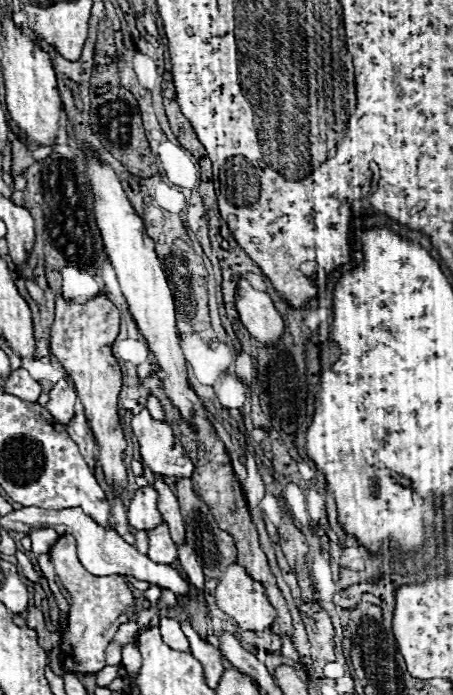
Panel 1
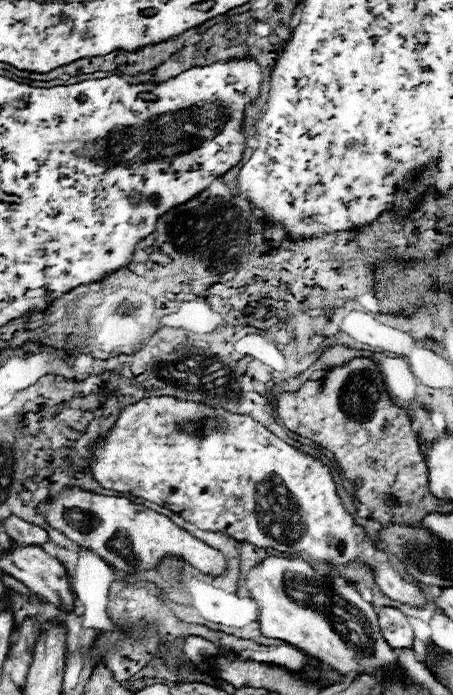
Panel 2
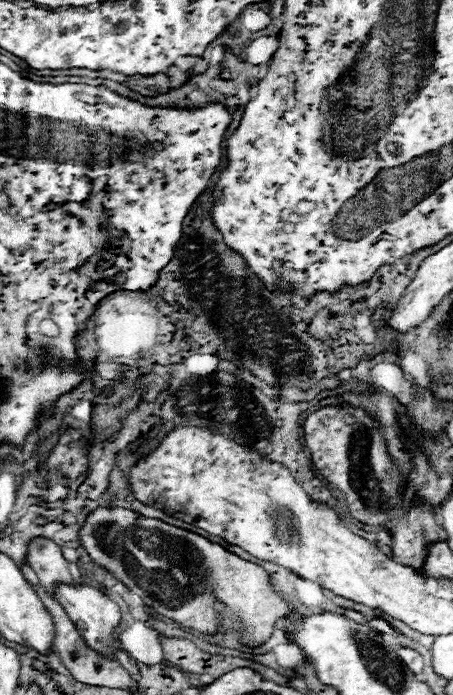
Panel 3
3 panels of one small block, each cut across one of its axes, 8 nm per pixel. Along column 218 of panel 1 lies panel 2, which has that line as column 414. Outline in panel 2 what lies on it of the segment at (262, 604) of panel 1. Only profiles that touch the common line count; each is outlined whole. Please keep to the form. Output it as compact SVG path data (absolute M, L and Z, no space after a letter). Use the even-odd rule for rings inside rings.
M172 396L140 400L122 410L108 438L96 446L92 472L104 488L168 506L172 512L182 512L184 520L196 524L200 530L220 532L260 548L274 548L284 556L298 556L304 552L314 564L328 562L338 566L352 560L368 564L374 570L374 580L380 592L390 600L414 608L426 606L426 596L418 584L406 582L390 564L386 552L366 536L362 526L354 524L354 518L344 508L342 498L336 492L330 470L318 458L306 456L282 442L250 416L232 414L206 404L180 402Z

